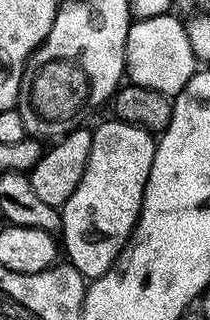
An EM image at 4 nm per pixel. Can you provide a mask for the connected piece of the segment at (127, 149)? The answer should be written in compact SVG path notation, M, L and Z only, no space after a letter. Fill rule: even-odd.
M110 119L106 125L96 126L87 175L83 175L79 191L71 195L71 203L63 210L63 253L69 256L68 264L74 265L86 279L107 275L132 239L143 211L157 143L154 134L125 121Z

